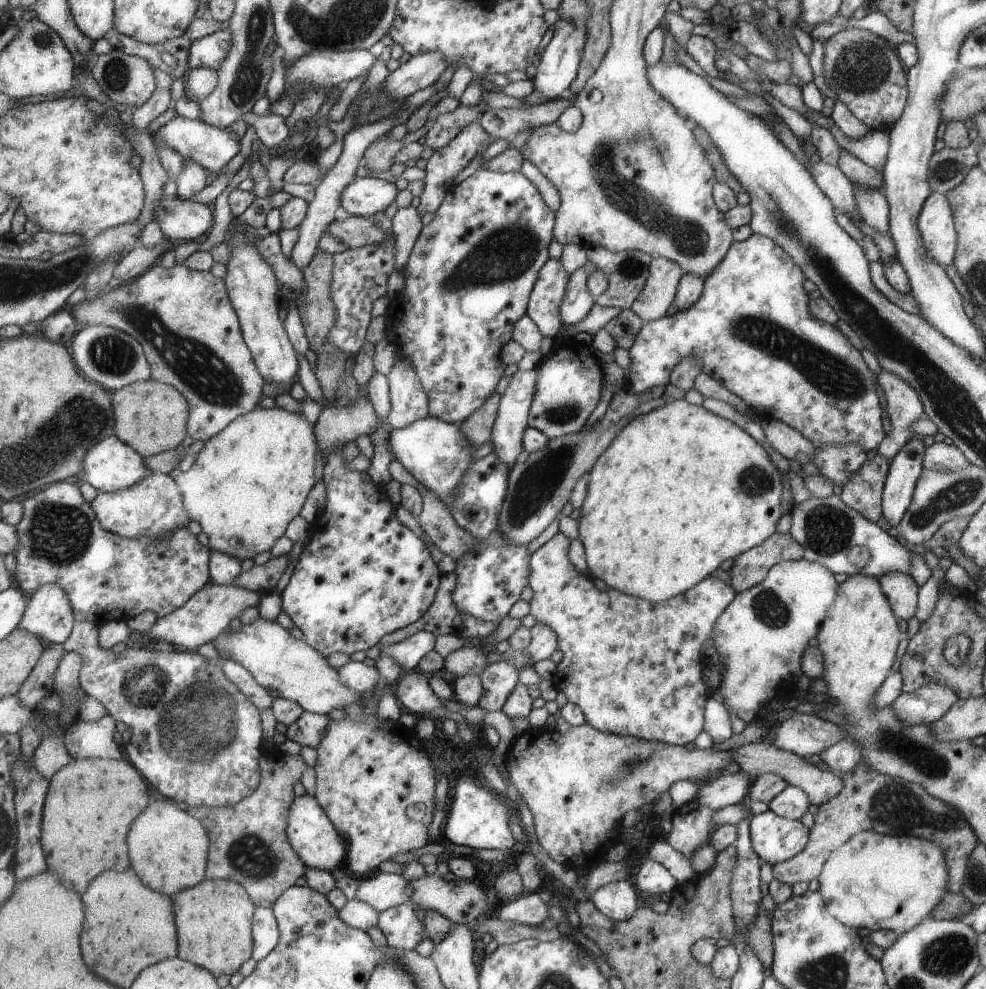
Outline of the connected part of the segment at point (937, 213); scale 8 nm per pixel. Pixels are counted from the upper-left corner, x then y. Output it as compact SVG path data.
M931 192L919 216L919 230L932 258L946 268L955 260L958 248L958 228L947 194Z

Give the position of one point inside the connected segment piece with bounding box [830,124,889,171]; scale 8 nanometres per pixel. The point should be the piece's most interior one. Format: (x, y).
(872, 149)

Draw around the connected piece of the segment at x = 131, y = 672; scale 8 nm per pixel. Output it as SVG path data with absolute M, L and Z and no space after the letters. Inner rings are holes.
M77 622L72 636L64 643L67 652L78 652L82 654L85 659L85 666L81 674L82 686L85 692L94 698L98 698L100 702L104 702L116 720L124 722L132 731L132 737L128 745L125 746L125 751L132 764L140 770L140 774L152 783L152 786L172 800L181 802L185 806L234 806L242 802L244 798L248 798L250 794L254 793L262 782L262 772L260 761L262 756L262 722L260 722L260 710L246 698L242 691L228 680L228 676L224 674L224 670L220 668L220 664L204 658L202 654L190 651L161 651L149 650L146 648L128 648L126 652L117 653L113 649L104 650L100 644L100 626L96 626L94 622Z

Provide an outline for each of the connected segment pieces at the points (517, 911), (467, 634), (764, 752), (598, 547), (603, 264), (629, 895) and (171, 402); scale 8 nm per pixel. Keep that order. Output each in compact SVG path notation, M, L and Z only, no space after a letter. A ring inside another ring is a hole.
M537 892L504 904L492 916L500 920L518 922L518 924L540 926L544 920L550 918L548 912L549 907L550 905L545 903L539 892Z
M455 571L444 573L444 576L440 578L440 588L438 588L438 592L436 592L434 602L432 602L432 606L428 608L426 614L424 614L422 618L416 620L416 622L404 626L404 628L399 628L394 630L394 632L385 634L380 638L378 646L392 646L392 644L402 642L402 640L416 634L418 631L431 632L435 637L450 634L470 639L492 634L492 630L496 630L498 623L494 624L488 621L478 620L478 618L474 618L474 616L468 616L468 614L464 614L464 612L458 612L458 608L454 606L454 596L452 596L454 590L456 590L456 586L458 586L458 574L456 574Z
M752 742L752 744L732 749L730 754L732 754L732 760L737 762L740 768L745 770L751 778L756 778L766 773L778 774L778 776L786 780L786 784L794 785L807 791L811 797L812 804L816 804L816 806L836 796L844 786L842 777L836 773L831 770L820 770L816 765L807 762L805 757L786 752L786 750L776 746L775 743Z
M678 399L634 417L616 434L615 440L604 450L604 454L599 456L589 473L586 500L580 508L580 517L577 520L578 538L585 548L590 576L604 580L609 588L624 594L646 598L648 602L660 602L684 594L686 590L702 582L706 576L710 576L724 560L734 559L734 556L762 544L775 533L774 528L778 528L783 515L780 474L770 462L766 450L731 419L722 420L720 415L706 410L701 404L693 405L686 399Z
M588 246L585 249L587 259L596 266L596 269L602 270L608 274L608 288L596 297L594 302L602 307L616 307L621 310L630 309L635 301L638 300L640 293L643 292L644 285L647 284L649 268L654 258L646 252L640 250L622 250L622 252L612 252L606 246Z
M621 880L603 884L590 898L608 918L622 922L638 910L639 894L631 880Z
M156 379L136 381L114 393L116 433L144 457L174 450L188 434L191 403L174 386Z

